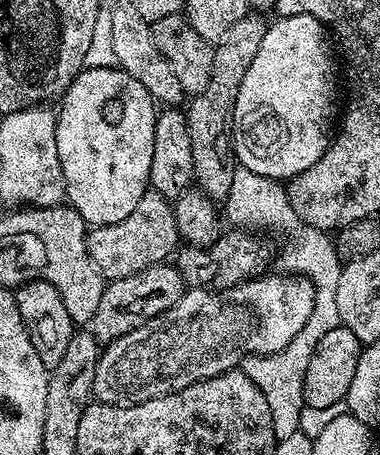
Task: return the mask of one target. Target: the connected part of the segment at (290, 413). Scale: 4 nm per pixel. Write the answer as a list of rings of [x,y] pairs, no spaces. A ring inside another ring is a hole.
[[[237,165],[234,166],[231,177],[231,193],[223,204],[223,215],[229,219],[234,228],[248,229],[253,233],[270,231],[278,235],[285,244],[281,252],[276,252],[275,263],[282,272],[291,275],[300,275],[301,278],[311,281],[315,289],[315,305],[307,323],[289,345],[274,355],[246,355],[242,358],[239,367],[245,372],[255,385],[259,385],[259,393],[267,397],[267,405],[271,409],[271,425],[275,425],[275,437],[291,437],[291,433],[300,431],[300,411],[305,407],[303,397],[303,377],[307,373],[307,365],[311,361],[311,353],[315,353],[315,345],[331,329],[341,326],[339,305],[336,301],[339,289],[339,277],[343,260],[337,254],[337,244],[331,238],[330,232],[320,231],[314,227],[307,227],[291,209],[289,193],[284,182],[263,177],[259,173],[251,173],[251,169]]]

